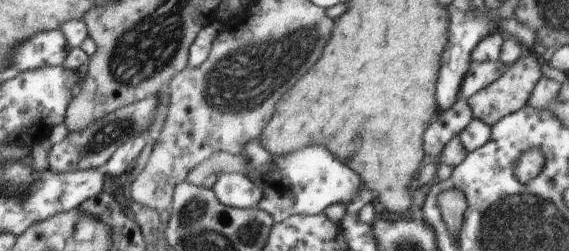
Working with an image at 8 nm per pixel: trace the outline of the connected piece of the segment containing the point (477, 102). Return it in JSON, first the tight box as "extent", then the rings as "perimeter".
{"extent":[466,52,542,127],"perimeter":[[[525,52],[518,61],[507,66],[506,71],[498,79],[495,79],[493,83],[477,91],[477,93],[473,93],[466,100],[472,118],[479,119],[481,123],[485,123],[485,125],[491,127],[505,115],[514,113],[522,106],[525,106],[529,95],[531,95],[531,91],[533,91],[533,87],[535,87],[537,81],[539,81],[539,77],[542,75],[539,68],[540,62],[541,60],[537,52]]]}

